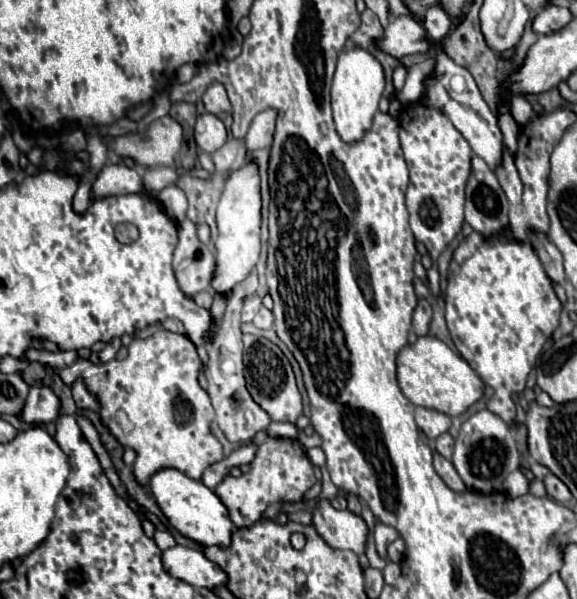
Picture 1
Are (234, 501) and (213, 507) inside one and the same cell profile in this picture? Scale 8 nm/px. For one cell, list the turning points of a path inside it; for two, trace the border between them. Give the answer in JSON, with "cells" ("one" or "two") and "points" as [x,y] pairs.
{"cells":"two","points":[[214,490],[215,494],[221,499],[221,502],[223,502],[224,507],[227,508],[229,518],[231,519],[231,522],[234,524],[235,528]]}

